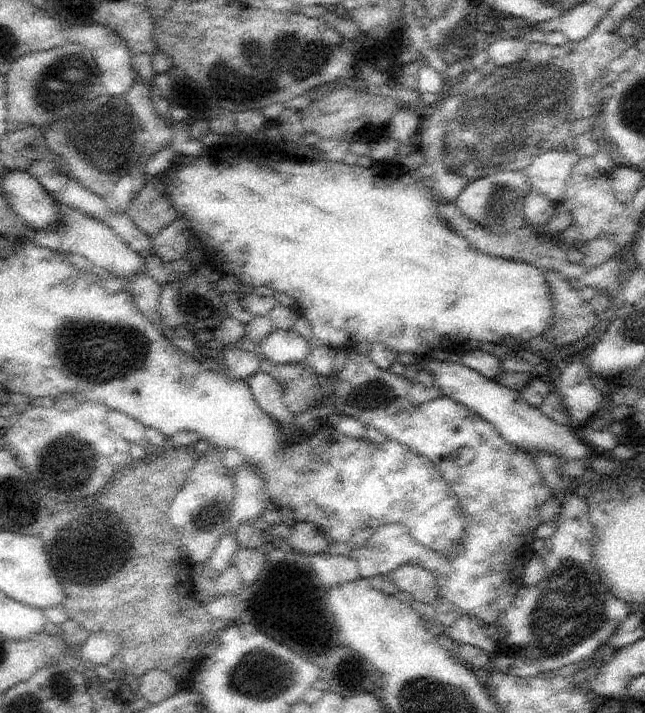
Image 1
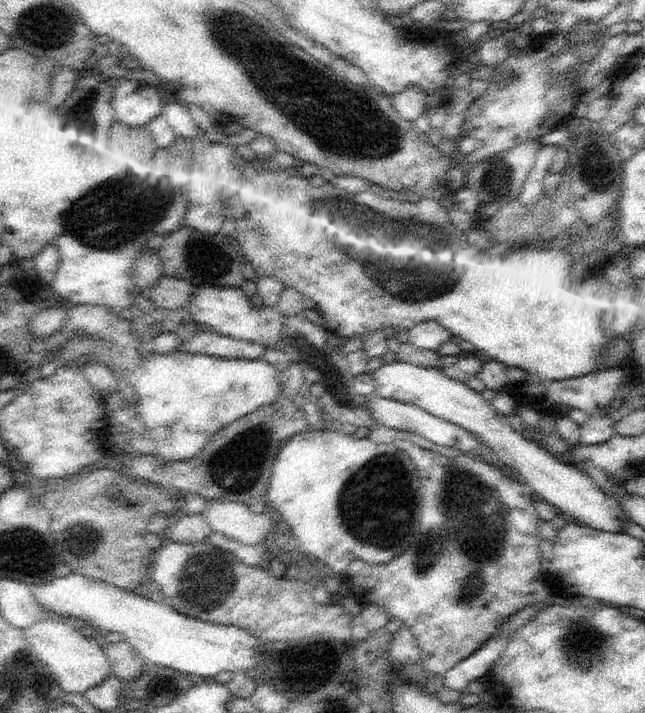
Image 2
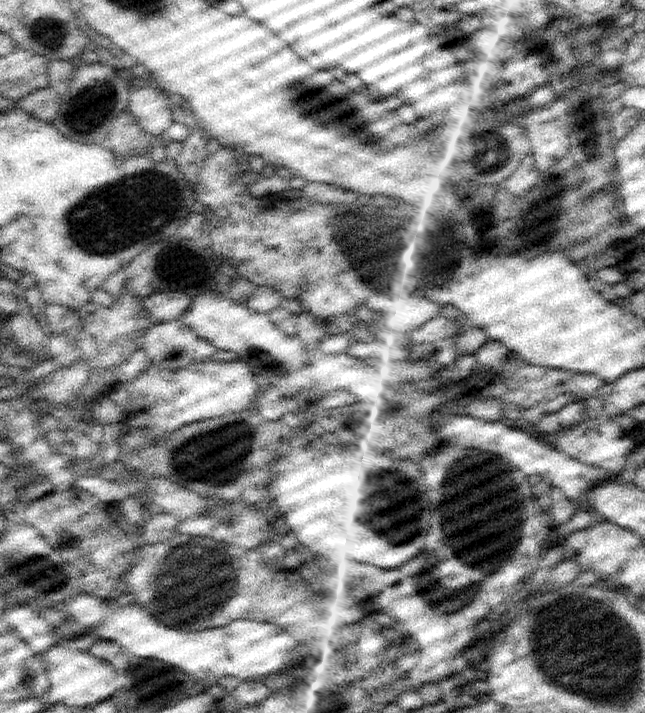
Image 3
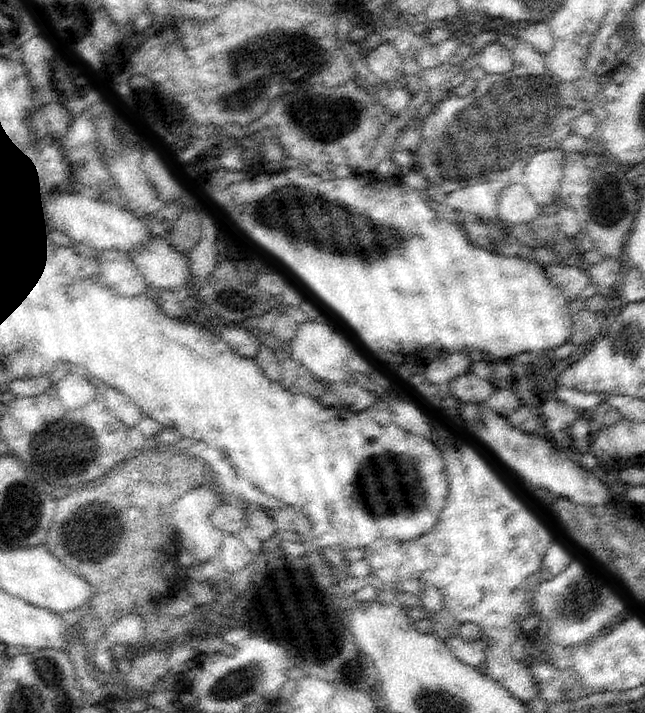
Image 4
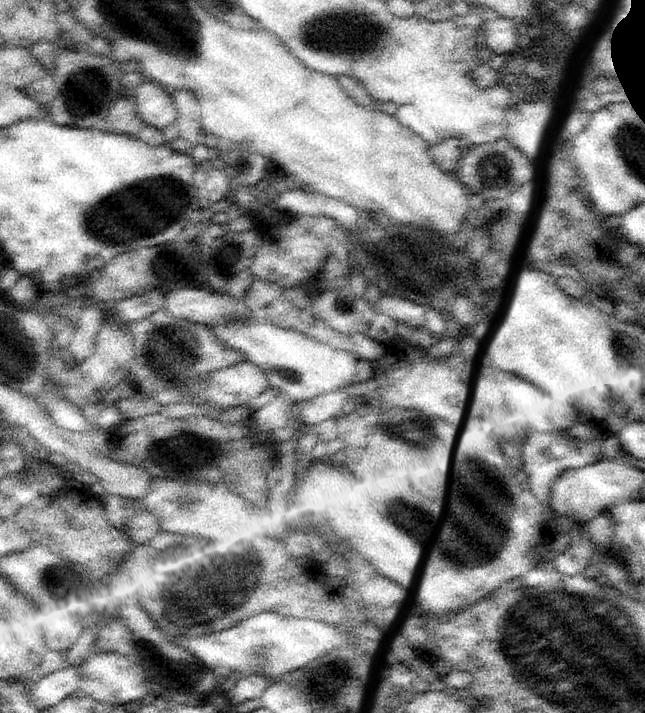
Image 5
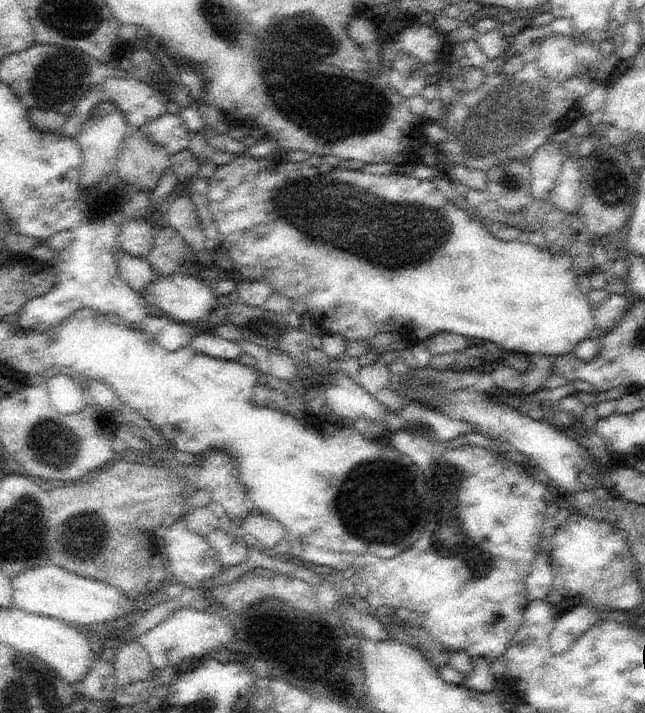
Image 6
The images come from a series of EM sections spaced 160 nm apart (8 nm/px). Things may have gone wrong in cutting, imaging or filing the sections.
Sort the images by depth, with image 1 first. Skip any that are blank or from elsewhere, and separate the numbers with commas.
1, 4, 6, 2, 3, 5

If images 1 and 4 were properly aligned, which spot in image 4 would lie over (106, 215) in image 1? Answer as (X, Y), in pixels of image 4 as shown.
(124, 198)

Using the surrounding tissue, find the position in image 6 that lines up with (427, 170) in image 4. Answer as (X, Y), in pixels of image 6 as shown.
(437, 160)

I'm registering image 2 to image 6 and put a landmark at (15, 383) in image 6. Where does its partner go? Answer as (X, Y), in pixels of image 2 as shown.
(21, 391)

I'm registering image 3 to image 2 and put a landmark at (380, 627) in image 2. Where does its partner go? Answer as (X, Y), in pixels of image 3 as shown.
(384, 615)

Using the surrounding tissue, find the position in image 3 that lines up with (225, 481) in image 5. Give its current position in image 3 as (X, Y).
(222, 482)

